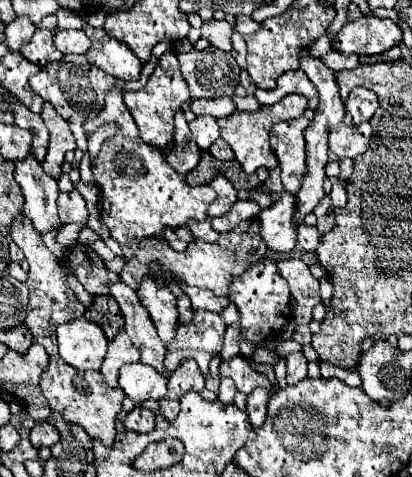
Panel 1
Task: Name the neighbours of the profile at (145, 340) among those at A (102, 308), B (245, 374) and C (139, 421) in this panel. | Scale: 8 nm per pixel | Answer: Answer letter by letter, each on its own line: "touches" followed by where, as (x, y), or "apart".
A: touches (119, 308)
B: apart
C: apart

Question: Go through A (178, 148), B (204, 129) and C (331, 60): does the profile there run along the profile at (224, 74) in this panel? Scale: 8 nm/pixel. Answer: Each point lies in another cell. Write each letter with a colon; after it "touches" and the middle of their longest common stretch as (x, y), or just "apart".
A: apart
B: apart
C: apart

